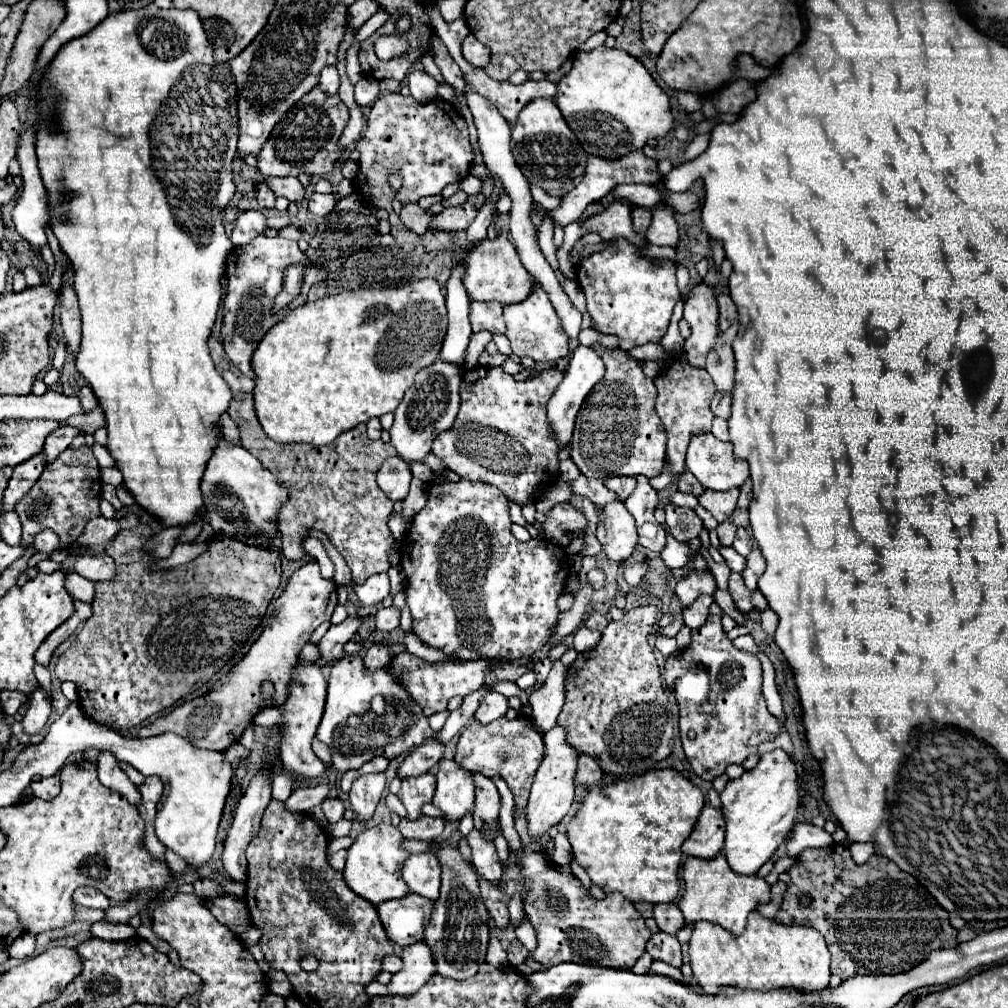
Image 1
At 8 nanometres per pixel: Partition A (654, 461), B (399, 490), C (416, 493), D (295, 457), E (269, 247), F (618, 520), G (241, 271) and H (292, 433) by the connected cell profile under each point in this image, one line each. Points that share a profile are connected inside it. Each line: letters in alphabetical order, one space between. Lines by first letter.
A
B
C
D
E G
F
H

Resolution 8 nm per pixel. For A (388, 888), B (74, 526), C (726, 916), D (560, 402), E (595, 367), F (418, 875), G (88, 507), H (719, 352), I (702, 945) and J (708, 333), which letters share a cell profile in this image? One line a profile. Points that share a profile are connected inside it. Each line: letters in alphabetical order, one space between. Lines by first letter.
A
B G
C
D E
F
H
I
J

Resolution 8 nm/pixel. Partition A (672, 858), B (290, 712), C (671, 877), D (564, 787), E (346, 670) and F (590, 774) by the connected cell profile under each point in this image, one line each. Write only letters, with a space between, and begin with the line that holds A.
A C
B
D
E
F

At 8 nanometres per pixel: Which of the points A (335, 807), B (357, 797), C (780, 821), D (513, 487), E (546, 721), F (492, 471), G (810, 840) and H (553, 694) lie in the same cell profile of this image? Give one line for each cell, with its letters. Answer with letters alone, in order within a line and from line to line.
A
B
C
D F
E H
G

